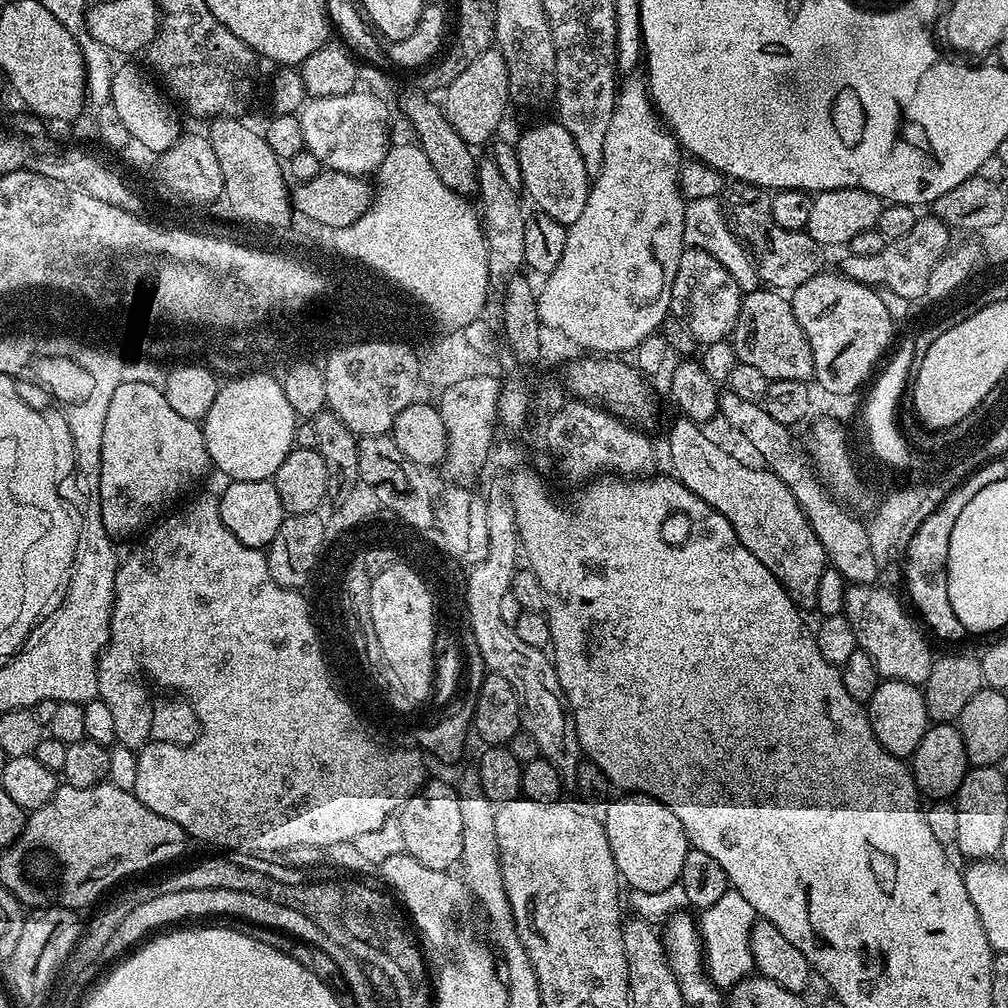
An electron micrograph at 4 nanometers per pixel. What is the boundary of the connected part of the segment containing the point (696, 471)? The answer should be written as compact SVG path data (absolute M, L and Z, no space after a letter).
M682 415L675 419L668 432L671 475L732 524L740 544L778 578L798 608L806 612L815 609L818 583L828 567L827 556L789 487L767 467L751 468L738 457L731 456L722 445L715 444L696 421Z

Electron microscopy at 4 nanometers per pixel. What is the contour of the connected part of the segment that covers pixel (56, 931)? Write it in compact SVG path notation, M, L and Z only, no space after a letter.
M49 906L35 909L25 919L18 946L14 946L14 954L10 957L13 961L13 984L16 984L16 990L24 996L24 1000L32 1000L32 1004L37 1004L44 996L45 989L52 980L52 973L64 958L64 954L72 954L82 931L82 920L76 916L79 915L73 909Z

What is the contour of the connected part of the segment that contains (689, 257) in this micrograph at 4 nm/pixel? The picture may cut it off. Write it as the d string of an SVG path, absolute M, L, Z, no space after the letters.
M685 247L678 262L678 274L674 274L671 311L684 321L697 342L705 345L725 339L736 324L741 299L738 282L730 278L718 258L710 258L706 250Z

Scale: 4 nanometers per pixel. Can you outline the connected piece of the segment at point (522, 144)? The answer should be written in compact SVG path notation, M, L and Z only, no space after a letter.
M559 122L536 124L521 134L514 147L518 166L522 166L523 191L532 195L535 207L559 224L567 226L578 222L582 209L586 207L590 174L586 162L582 162L582 154L578 154L578 146L574 146L574 138L570 138L570 130Z

